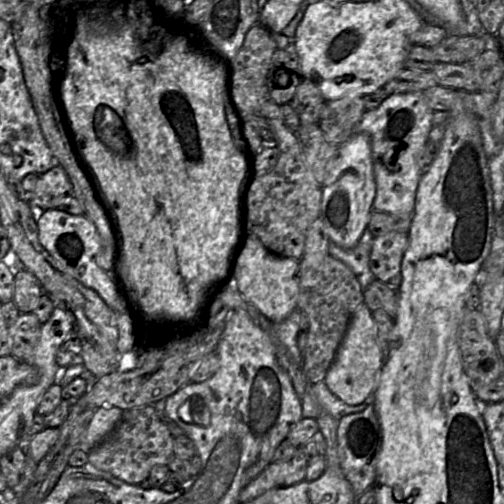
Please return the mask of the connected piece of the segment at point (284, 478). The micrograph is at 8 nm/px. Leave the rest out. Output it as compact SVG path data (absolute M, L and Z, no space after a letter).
M303 448L288 461L271 462L255 479L240 492L239 503L246 503L265 492L279 487L288 487L305 479L308 466Z

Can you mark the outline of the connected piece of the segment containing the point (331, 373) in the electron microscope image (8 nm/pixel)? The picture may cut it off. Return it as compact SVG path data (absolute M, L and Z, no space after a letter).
M363 302L350 320L324 381L329 390L340 400L349 405L361 404L374 393L383 363L384 356L379 345L378 327L372 317L372 311Z

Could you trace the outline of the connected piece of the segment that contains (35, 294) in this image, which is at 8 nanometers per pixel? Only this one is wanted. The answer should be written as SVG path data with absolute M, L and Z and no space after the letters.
M15 267L13 301L20 313L31 313L37 307L44 290L40 281L23 267Z

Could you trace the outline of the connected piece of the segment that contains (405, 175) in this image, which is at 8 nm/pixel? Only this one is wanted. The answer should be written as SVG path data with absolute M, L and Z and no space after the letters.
M422 92L391 94L379 107L365 110L360 122L355 127L355 133L367 133L371 138L376 181L373 209L391 214L413 213L417 190L423 175L419 168L419 154L429 139L434 112Z

